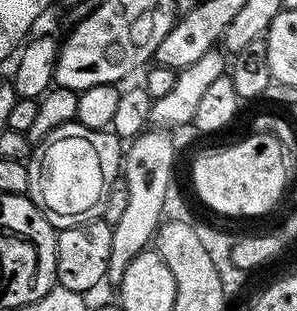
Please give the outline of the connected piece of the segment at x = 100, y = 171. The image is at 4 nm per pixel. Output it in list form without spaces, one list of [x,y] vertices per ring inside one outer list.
[[[57,122],[50,128],[53,129],[38,144],[36,141],[32,145],[27,195],[38,208],[54,217],[84,217],[81,216],[84,212],[100,202],[105,179],[116,172],[118,175],[123,164],[122,141],[112,131],[88,128],[76,122]]]

